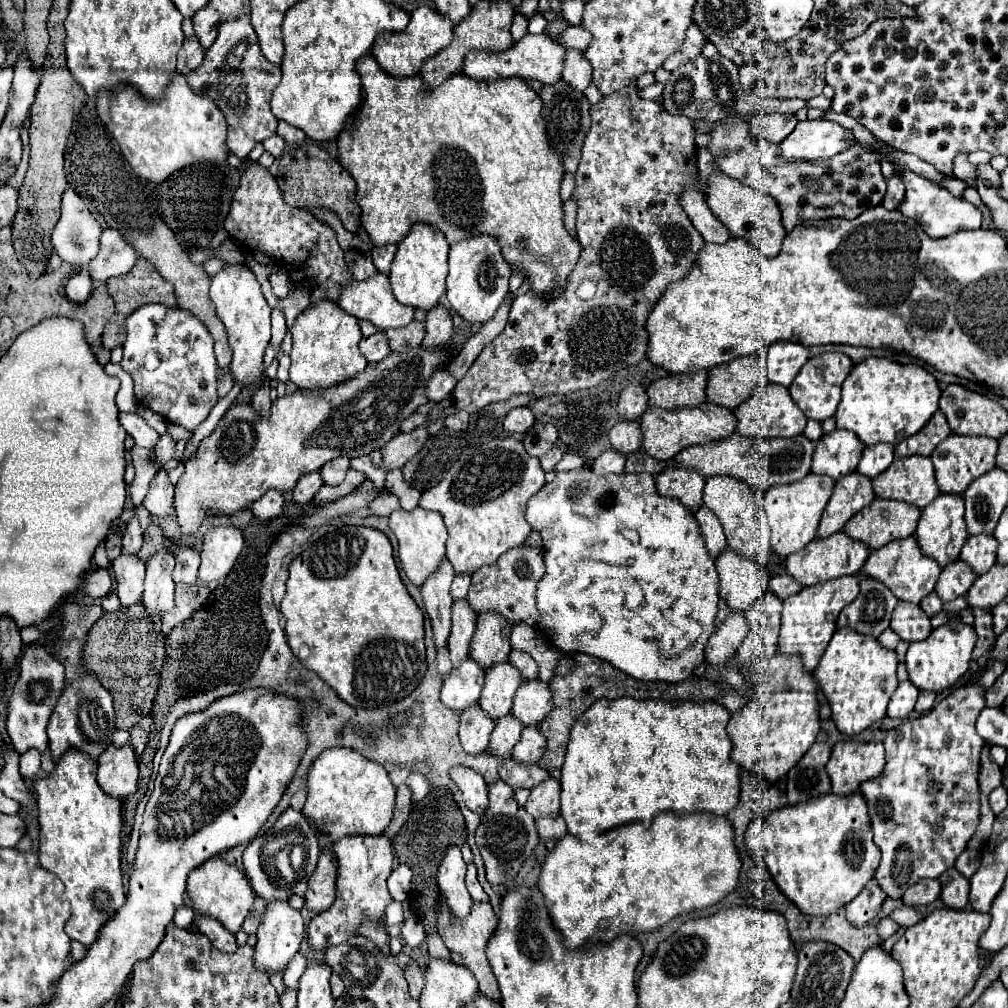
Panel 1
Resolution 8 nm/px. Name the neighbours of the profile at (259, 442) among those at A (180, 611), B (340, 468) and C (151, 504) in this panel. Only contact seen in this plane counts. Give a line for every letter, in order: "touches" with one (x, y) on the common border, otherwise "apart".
A: apart
B: touches (333, 458)
C: touches (173, 494)

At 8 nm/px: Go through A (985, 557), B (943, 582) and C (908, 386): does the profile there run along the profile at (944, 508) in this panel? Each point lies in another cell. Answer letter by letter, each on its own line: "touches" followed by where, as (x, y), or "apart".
A: touches (962, 547)
B: touches (949, 563)
C: apart

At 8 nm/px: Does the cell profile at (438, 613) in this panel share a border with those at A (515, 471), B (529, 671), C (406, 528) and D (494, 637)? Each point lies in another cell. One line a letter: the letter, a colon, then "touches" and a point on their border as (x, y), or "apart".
A: touches (451, 564)
B: apart
C: touches (433, 572)
D: apart

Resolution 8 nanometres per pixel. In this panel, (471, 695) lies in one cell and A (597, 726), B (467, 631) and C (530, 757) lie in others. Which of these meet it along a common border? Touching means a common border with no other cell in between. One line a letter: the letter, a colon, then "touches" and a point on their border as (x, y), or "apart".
A: apart
B: touches (461, 663)
C: apart

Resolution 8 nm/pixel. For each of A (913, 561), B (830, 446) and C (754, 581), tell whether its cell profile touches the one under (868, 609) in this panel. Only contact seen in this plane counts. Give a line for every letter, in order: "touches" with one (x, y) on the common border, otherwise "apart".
A: touches (882, 584)
B: apart
C: apart

